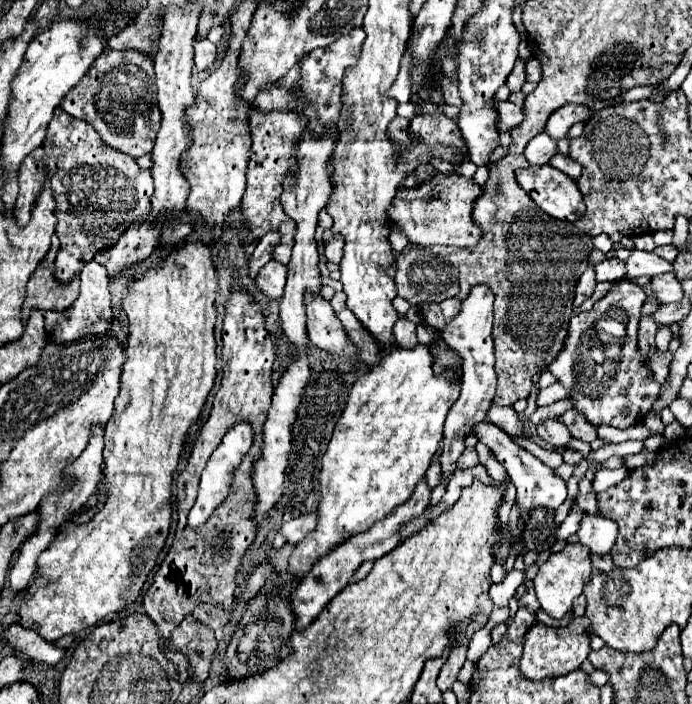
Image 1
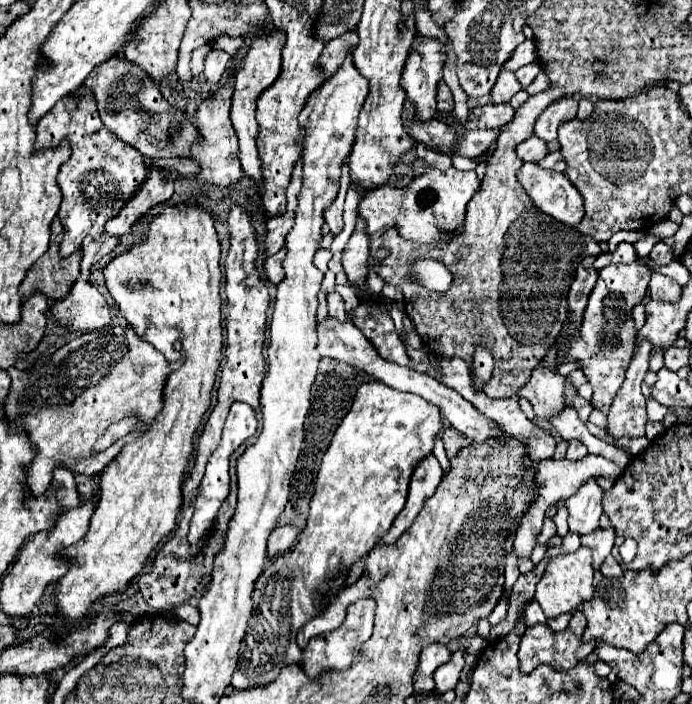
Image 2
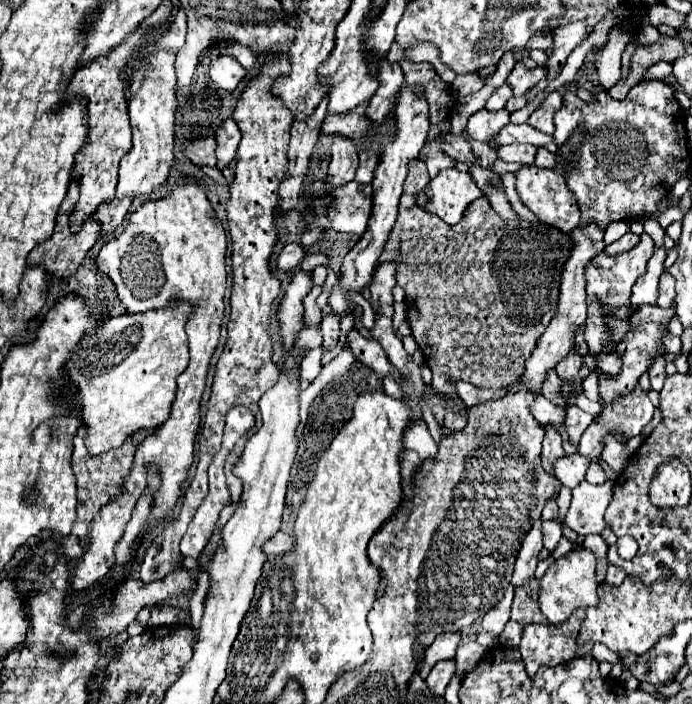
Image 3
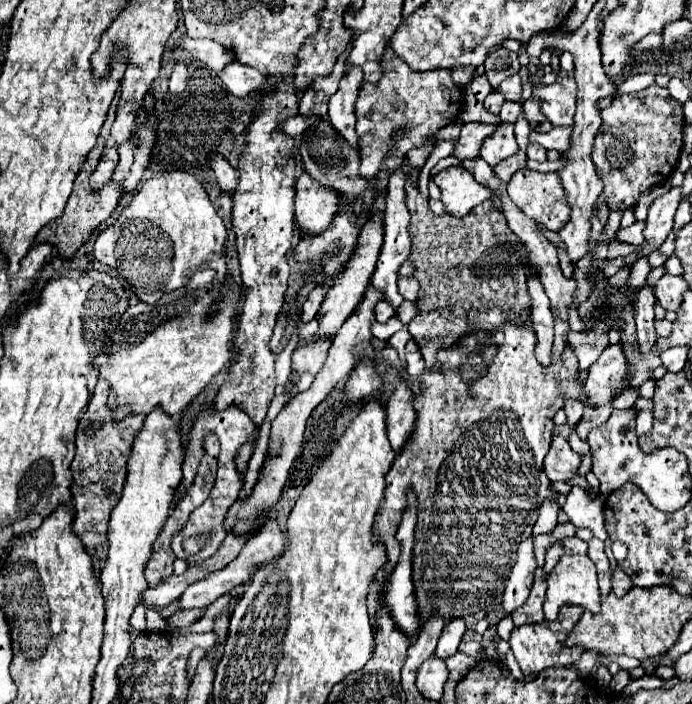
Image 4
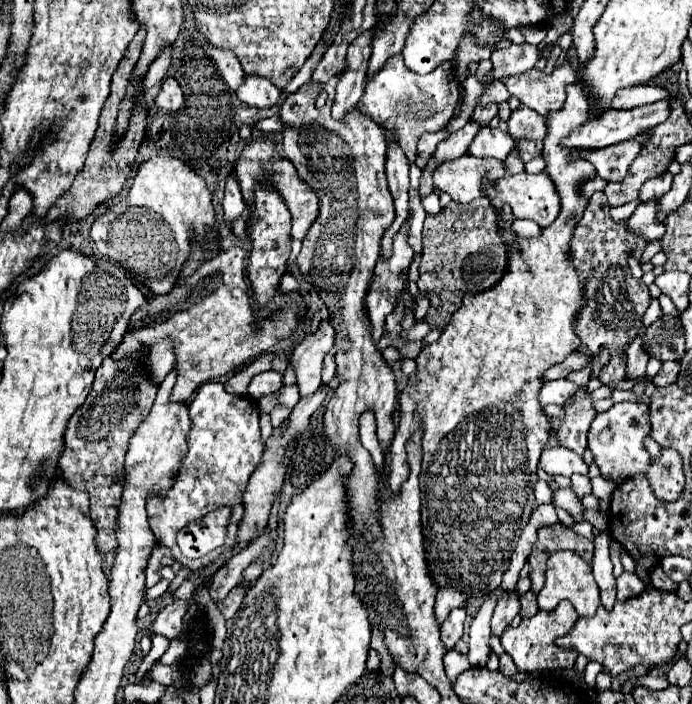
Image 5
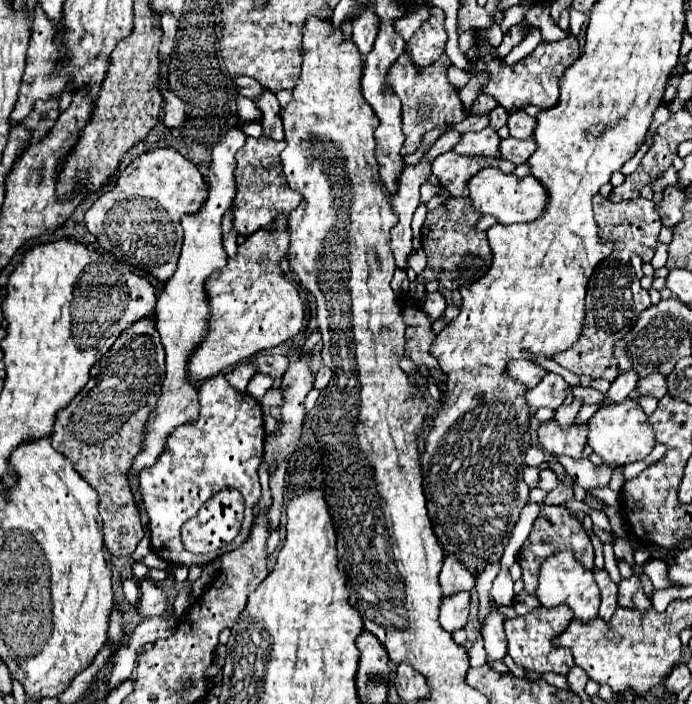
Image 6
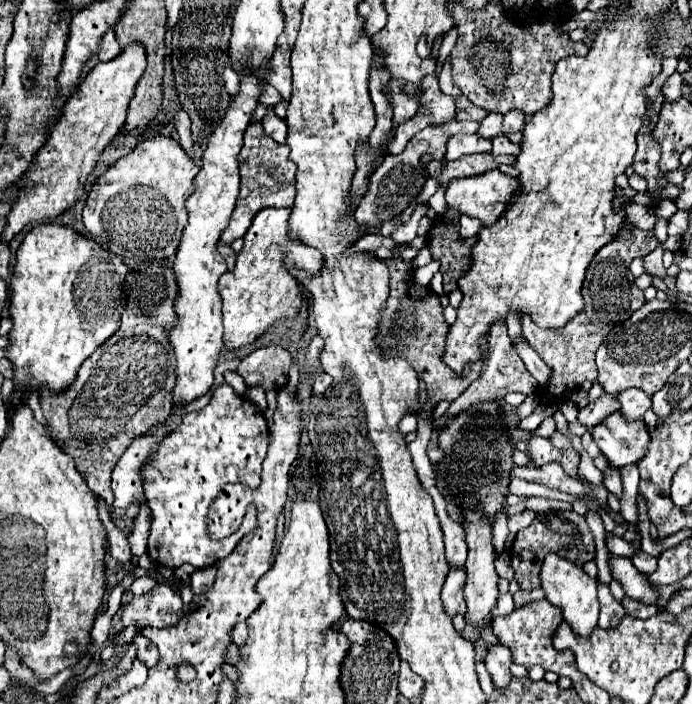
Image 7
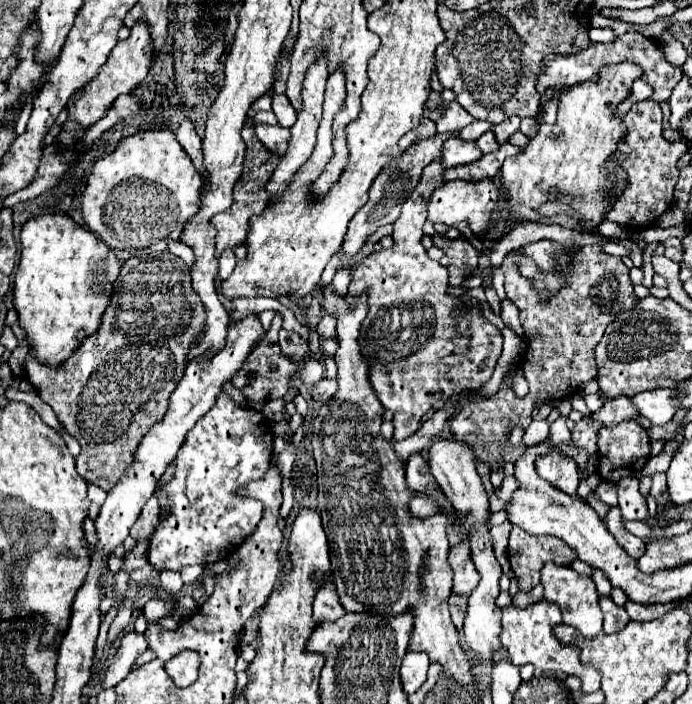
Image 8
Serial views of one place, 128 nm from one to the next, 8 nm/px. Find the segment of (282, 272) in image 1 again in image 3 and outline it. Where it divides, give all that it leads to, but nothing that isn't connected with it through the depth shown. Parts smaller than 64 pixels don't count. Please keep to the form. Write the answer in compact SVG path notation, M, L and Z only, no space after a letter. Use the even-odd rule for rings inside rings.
M294 242L286 244L284 250L280 252L280 256L278 256L278 268L280 270L292 270L294 266L298 266L298 264L294 264L294 260L296 260L296 248L294 246L296 246Z

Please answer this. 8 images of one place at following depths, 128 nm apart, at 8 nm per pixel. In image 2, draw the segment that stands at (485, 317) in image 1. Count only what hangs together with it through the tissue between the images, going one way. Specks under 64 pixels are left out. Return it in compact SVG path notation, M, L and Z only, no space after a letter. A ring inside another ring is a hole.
M476 350L474 354L474 368L472 368L472 380L478 388L482 388L482 382L486 382L486 378L490 378L492 374L492 366L494 366L494 360L492 360L492 354L488 350Z

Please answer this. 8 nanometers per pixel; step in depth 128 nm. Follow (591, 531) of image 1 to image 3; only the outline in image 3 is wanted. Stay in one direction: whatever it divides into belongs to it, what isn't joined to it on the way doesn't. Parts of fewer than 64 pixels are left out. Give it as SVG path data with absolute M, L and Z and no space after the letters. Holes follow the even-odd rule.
M592 534L592 536L586 536L586 538L584 538L584 548L588 548L588 550L596 556L596 560L598 560L596 580L598 580L598 584L602 584L604 578L606 578L606 568L608 568L608 560L606 560L608 544L604 542L602 536L594 536L594 534Z

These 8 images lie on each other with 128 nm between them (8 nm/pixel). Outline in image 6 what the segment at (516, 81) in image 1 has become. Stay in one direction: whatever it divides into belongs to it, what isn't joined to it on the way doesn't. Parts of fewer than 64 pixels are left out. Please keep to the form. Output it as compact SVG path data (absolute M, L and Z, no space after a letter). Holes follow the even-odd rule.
M468 116L464 122L458 122L458 124L450 124L448 130L458 130L460 134L466 134L466 132L478 132L482 128L488 126L488 116Z

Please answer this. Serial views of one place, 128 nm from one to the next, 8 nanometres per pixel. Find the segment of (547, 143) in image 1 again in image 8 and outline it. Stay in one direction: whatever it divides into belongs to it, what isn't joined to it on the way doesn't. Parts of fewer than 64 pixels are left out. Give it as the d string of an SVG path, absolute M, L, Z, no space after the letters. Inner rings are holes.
M456 136L448 138L442 146L442 162L446 168L472 164L480 156L482 156L482 152L476 148L474 142L466 142L466 140L456 138Z

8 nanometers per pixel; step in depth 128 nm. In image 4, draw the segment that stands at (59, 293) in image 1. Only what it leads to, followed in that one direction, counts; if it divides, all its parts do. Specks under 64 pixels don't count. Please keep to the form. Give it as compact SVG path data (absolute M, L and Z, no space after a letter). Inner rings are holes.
M118 88L116 96L114 96L114 100L112 100L112 106L110 106L108 118L106 118L106 122L104 122L104 126L102 126L102 130L100 130L98 142L96 142L96 146L90 150L90 154L88 154L88 158L86 158L86 162L84 162L80 174L76 176L74 190L72 190L72 194L70 194L70 198L68 198L68 202L66 202L66 208L64 208L64 212L62 212L62 216L58 216L58 218L54 218L50 224L46 224L46 226L38 232L38 236L36 236L36 242L52 242L52 244L56 244L60 256L66 256L66 258L74 256L74 252L88 240L90 232L92 232L94 228L98 228L100 222L104 222L104 220L114 212L114 208L116 208L118 202L120 202L122 184L118 184L118 182L114 182L114 180L108 180L108 182L102 186L102 190L92 190L92 188L90 188L90 182L88 182L92 170L98 166L98 158L100 158L102 148L104 148L104 144L106 144L106 138L108 138L108 134L110 134L110 126L112 126L114 116L116 116L118 96L120 96L120 88Z

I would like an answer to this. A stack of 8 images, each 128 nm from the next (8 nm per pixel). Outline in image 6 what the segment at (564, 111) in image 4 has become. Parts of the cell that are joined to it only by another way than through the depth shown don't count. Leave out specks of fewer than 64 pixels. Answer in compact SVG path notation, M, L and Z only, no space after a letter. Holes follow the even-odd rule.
M478 36L476 46L482 48L486 54L480 60L470 62L470 68L478 70L478 72L488 72L492 76L490 82L482 88L482 94L496 98L498 104L506 108L506 112L516 112L516 110L522 110L526 106L536 106L540 110L556 106L556 102L558 102L558 78L562 78L564 66L570 66L580 56L578 40L574 36L568 36L560 42L540 42L532 54L528 54L526 58L522 58L514 66L506 66L502 58L494 58L492 56L494 48L490 44L486 44L482 36Z

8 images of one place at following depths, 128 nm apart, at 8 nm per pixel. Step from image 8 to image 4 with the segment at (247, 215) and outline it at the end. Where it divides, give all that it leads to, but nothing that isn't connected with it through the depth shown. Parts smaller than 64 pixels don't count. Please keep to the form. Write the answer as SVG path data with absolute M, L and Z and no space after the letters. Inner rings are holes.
M306 172L294 184L296 192L296 224L298 228L312 236L324 230L330 224L330 218L338 214L338 194L334 190L322 186L320 182L312 180Z

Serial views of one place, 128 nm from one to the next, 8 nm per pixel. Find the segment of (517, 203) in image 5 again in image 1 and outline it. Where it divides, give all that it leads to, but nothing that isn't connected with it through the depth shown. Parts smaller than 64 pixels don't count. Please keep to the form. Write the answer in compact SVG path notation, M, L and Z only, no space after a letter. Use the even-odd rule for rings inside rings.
M542 164L542 166L528 166L526 170L516 170L516 180L518 184L530 194L530 198L552 218L558 220L568 220L568 222L576 222L582 218L586 206L582 200L582 194L576 186L576 182L566 176L564 172L552 168L550 164Z

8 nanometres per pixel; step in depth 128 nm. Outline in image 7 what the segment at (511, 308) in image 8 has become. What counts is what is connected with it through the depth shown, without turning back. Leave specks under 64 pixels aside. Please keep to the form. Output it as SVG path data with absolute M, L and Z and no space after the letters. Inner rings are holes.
M520 336L514 340L514 348L518 352L518 356L524 360L528 372L538 380L540 386L546 386L546 378L550 378L550 368L544 364L544 360L538 356L538 352L530 346L530 342Z

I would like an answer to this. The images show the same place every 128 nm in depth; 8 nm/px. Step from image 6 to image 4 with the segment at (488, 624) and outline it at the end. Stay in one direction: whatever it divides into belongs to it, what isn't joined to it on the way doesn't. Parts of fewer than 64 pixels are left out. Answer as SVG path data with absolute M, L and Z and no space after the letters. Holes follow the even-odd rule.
M528 538L520 544L518 560L506 580L506 590L502 594L502 608L506 614L512 614L516 608L520 608L526 602L534 578L534 568L536 568L534 546L532 538Z

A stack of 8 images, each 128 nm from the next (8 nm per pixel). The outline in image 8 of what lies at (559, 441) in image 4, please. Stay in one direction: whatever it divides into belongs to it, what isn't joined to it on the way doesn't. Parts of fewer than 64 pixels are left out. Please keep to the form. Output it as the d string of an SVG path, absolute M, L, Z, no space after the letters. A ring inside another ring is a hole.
M622 478L616 484L618 488L618 506L622 510L624 520L648 520L648 506L644 496L636 490L638 478Z

